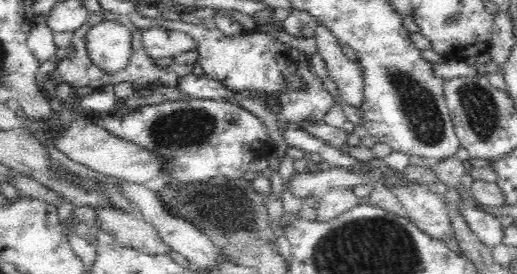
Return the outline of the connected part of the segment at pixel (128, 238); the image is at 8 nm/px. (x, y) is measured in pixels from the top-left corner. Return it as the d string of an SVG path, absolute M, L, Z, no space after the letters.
M97 209L103 229L113 231L117 241L133 252L171 256L172 248L159 237L159 231L138 214L115 209Z

